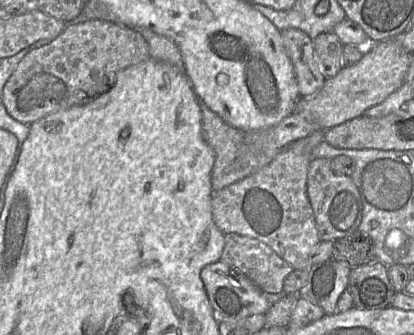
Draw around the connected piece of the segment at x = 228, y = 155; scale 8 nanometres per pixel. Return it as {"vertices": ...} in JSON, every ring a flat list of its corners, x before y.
{"vertices":[[200,103,202,136,215,154,215,162,211,174,213,192,242,180,269,164,281,150,256,151,245,132,225,123,204,103]]}

